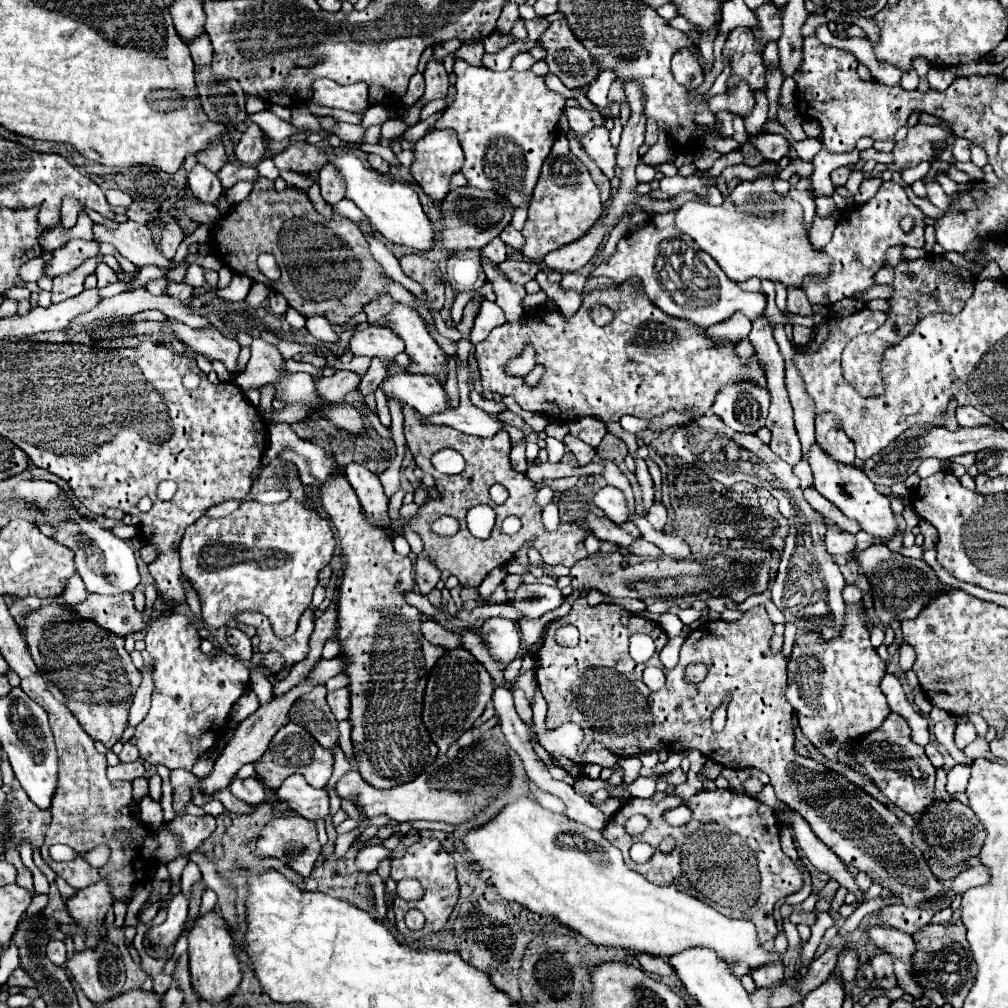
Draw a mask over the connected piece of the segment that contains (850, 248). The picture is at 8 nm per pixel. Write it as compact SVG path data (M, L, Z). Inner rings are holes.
M884 181L878 189L878 193L854 207L850 213L842 213L840 221L836 223L834 237L830 243L824 247L824 253L832 259L830 271L826 277L820 275L806 275L802 291L806 293L810 303L820 303L820 305L834 305L836 301L844 297L852 297L856 291L868 289L872 283L874 273L884 265L886 249L894 245L910 245L910 247L924 247L924 213L908 199L906 191L902 185ZM902 217L912 217L914 227L912 231L904 231L900 227Z

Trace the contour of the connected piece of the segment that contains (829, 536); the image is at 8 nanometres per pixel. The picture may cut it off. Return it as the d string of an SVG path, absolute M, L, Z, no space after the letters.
M828 529L826 531L826 549L830 555L848 555L854 551L854 545L856 545L856 539L850 535L850 533L844 533L840 529Z

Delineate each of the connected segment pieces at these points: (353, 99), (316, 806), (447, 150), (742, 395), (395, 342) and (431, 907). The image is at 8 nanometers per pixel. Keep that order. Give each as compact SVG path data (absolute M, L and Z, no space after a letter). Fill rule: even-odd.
M318 77L312 81L312 95L308 101L314 105L326 105L346 111L368 109L368 85L364 83L340 85L332 79Z
M300 775L286 777L274 795L278 801L286 803L294 813L312 821L324 819L330 809L328 793L324 789L310 787Z
M434 129L416 141L414 151L416 163L410 169L414 179L430 199L442 201L450 191L450 175L460 171L464 163L456 133L452 129Z
M736 381L724 385L712 405L712 413L722 417L728 427L740 433L756 433L764 427L770 405L768 389L752 381Z
M366 327L358 331L350 339L350 349L354 355L378 357L384 361L394 361L398 353L402 353L402 341L384 327Z
M420 839L418 843L410 845L408 851L398 857L398 859L392 859L392 873L390 877L394 881L400 881L404 877L414 877L420 881L422 889L424 889L424 897L418 899L418 901L404 901L400 897L394 899L394 915L396 915L396 927L398 931L406 937L406 939L412 939L412 941L418 941L422 937L430 937L432 933L438 933L442 927L448 925L448 917L456 905L456 899L458 899L458 883L456 883L456 869L454 869L454 859L442 849L442 845L436 841L436 839ZM408 909L420 909L426 917L426 925L422 931L408 931L406 925L402 925L402 919L404 919L404 913Z

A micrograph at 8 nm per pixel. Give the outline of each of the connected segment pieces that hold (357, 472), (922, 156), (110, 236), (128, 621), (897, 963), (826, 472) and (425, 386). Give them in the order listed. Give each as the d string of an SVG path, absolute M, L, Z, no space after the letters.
M356 461L348 463L344 467L344 473L356 491L356 495L362 503L362 509L368 513L368 519L374 525L384 525L384 529L388 529L388 525L390 525L388 497L382 491L382 483L380 483L378 475Z
M918 123L908 131L906 139L894 145L892 165L898 169L906 169L906 167L916 167L920 161L934 161L934 159L952 163L954 161L950 153L952 141L954 141L952 131L946 131L938 125Z
M134 221L120 223L116 231L106 229L104 225L94 225L94 237L100 243L112 243L122 257L132 261L136 267L146 267L146 265L156 265L162 269L172 269L172 259L166 259L156 245L152 243L150 230L143 225L138 227Z
M130 593L88 595L88 599L76 605L74 611L82 617L90 617L116 635L130 635L144 629L144 615L134 609Z
M872 925L866 929L866 935L876 949L880 949L882 953L890 953L894 957L894 971L896 971L898 979L902 981L904 991L914 997L920 997L924 993L924 989L918 987L912 979L910 957L916 951L912 937L904 935L900 929L886 927L886 925Z
M814 445L810 449L810 467L814 473L814 489L824 495L830 503L834 503L842 513L846 513L850 519L858 521L862 531L874 535L874 537L886 537L890 533L898 533L896 521L890 509L890 499L874 489L874 483L858 469L848 465L836 465L826 453L820 453L820 447Z
M400 371L384 379L380 387L386 399L396 399L402 405L410 405L420 415L440 413L440 409L448 407L444 389L434 375L416 375Z

